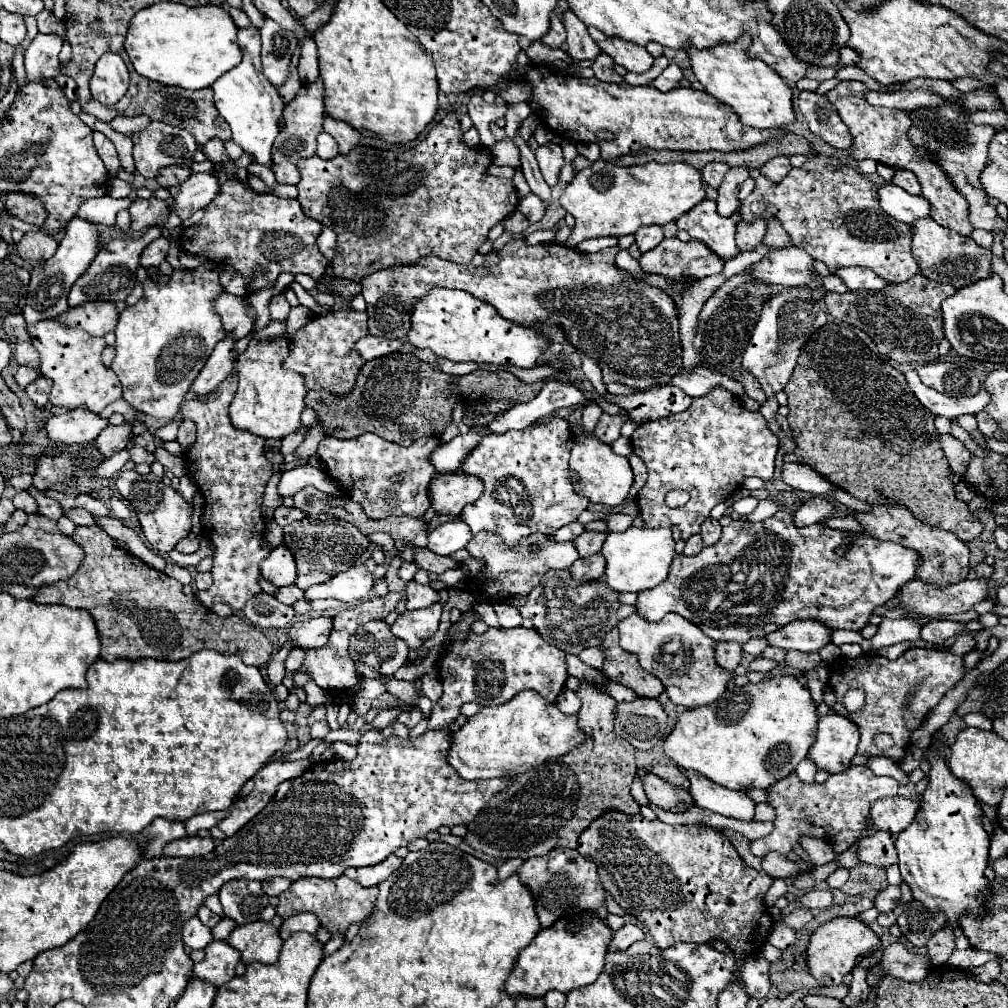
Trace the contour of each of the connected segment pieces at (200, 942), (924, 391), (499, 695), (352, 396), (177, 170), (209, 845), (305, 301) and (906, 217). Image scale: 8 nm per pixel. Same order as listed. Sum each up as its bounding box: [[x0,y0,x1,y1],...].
[[182,917,212,949],[904,369,990,419],[428,627,568,729],[306,353,572,445],[156,165,190,189],[164,837,214,857],[290,281,326,313],[878,183,930,223]]

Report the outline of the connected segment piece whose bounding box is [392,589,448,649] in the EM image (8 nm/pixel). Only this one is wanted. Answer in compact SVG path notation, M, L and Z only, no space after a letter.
M448 589L440 591L440 601L426 609L414 609L414 611L404 611L398 615L398 619L392 625L392 633L408 643L408 647L420 647L426 639L430 639L440 625L440 615L442 609L448 601Z

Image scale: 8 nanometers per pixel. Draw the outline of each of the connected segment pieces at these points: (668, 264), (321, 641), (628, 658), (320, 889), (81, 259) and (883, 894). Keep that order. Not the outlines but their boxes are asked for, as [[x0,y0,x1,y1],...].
[[638,237,724,279],[288,615,330,649],[602,629,664,697],[276,875,378,935],[22,217,98,323],[874,885,902,913]]

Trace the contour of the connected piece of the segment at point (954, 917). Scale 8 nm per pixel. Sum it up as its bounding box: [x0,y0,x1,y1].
[896,745,992,927]

